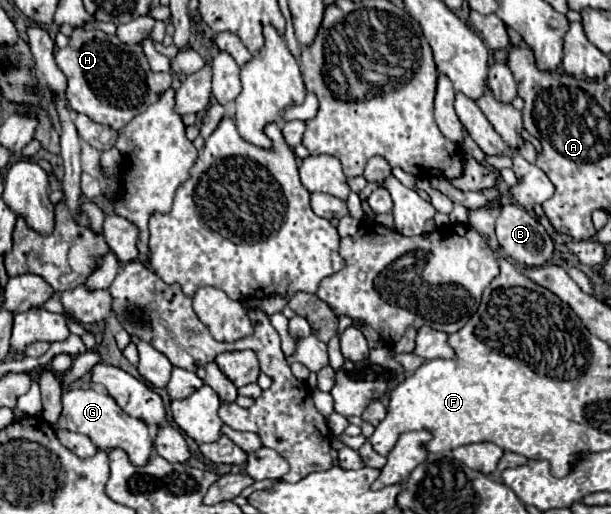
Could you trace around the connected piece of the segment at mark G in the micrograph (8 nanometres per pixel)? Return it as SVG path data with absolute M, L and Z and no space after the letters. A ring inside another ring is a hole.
M92 388L88 390L68 390L62 394L62 416L58 420L56 428L64 428L64 430L72 430L72 432L80 432L90 436L90 440L100 448L100 450L114 450L114 448L122 448L134 466L144 466L150 460L152 454L152 436L148 430L148 424L128 416L114 398L110 398L104 392L96 392Z

